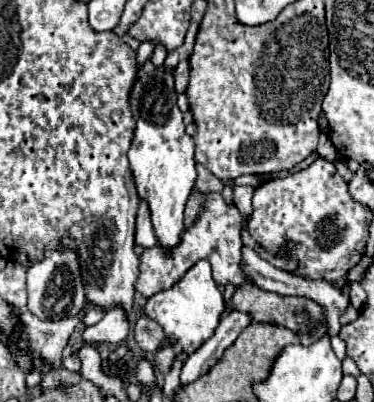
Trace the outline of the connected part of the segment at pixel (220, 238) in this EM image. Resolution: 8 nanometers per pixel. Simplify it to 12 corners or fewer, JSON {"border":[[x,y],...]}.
{"border":[[206,194],[180,246],[140,256],[136,292],[172,288],[198,260],[216,284],[248,284],[242,216]]}

